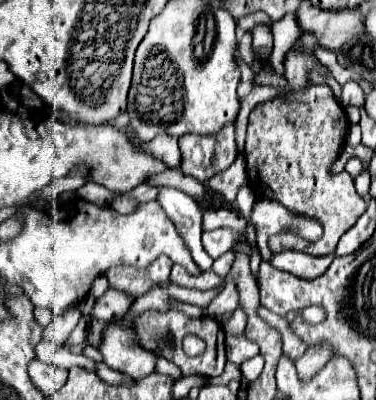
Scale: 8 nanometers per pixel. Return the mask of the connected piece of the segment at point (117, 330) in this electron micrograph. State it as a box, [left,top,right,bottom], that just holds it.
[100,314,156,380]

